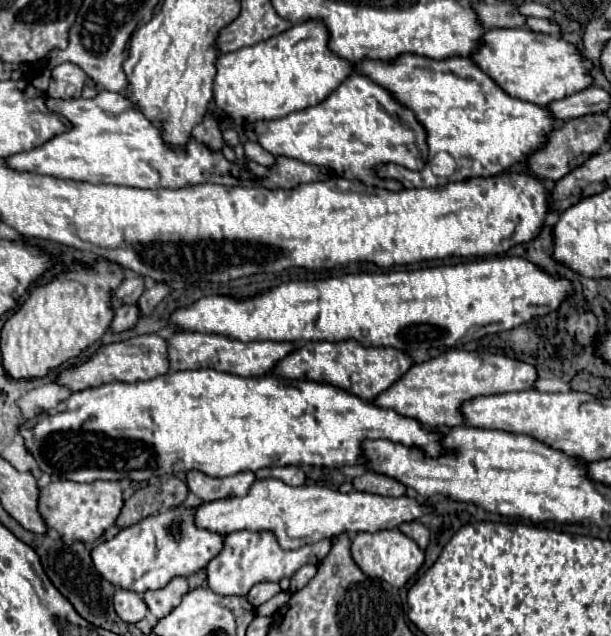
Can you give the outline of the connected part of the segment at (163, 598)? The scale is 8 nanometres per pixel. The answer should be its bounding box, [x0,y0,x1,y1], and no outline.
[145,577,189,619]

